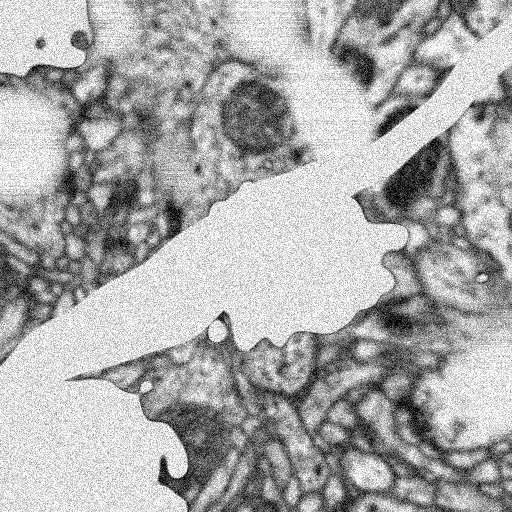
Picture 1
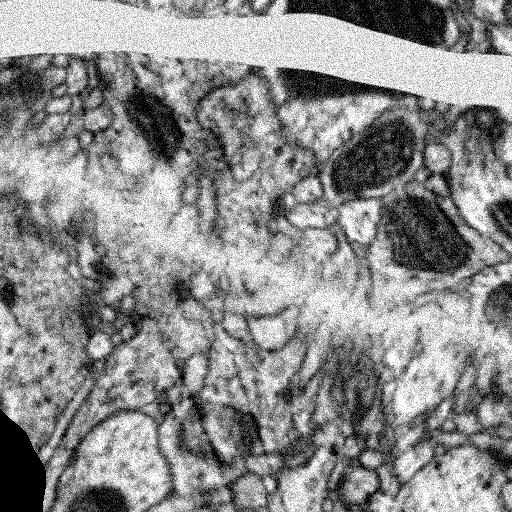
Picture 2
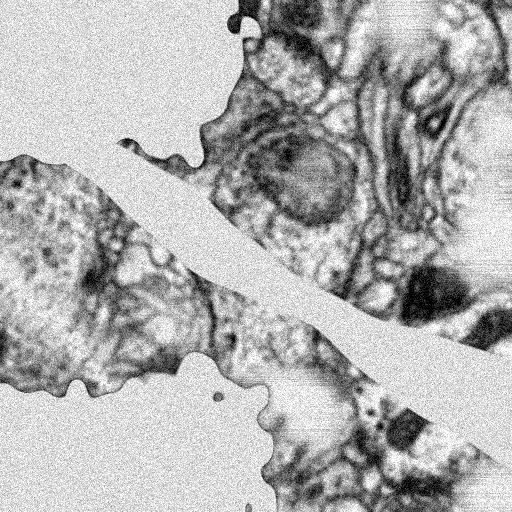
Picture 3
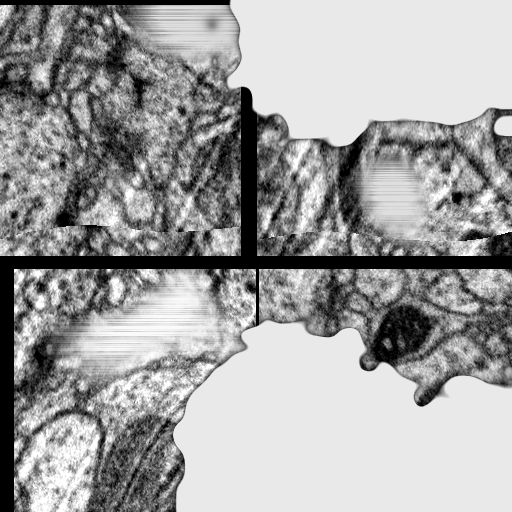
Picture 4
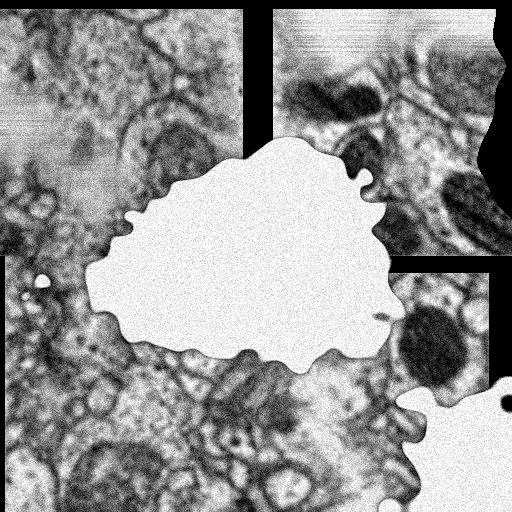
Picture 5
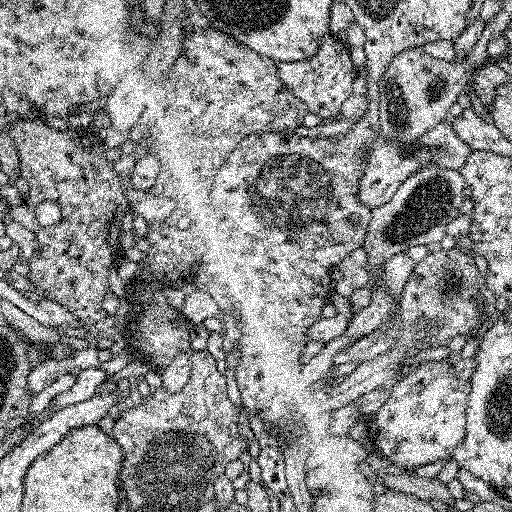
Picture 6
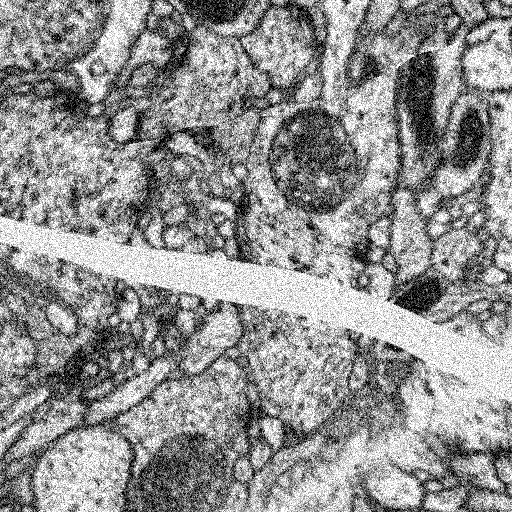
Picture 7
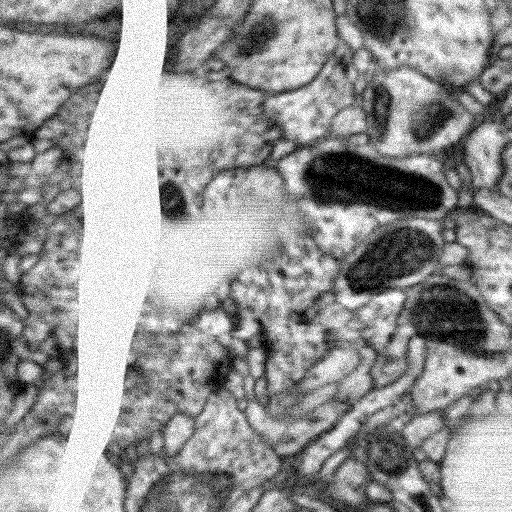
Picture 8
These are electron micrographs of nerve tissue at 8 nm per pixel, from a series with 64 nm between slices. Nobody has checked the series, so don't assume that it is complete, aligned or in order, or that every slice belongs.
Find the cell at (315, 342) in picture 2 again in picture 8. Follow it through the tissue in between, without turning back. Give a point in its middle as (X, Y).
(392, 361)

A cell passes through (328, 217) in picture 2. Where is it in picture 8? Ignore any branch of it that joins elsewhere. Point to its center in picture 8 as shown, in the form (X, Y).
(334, 318)

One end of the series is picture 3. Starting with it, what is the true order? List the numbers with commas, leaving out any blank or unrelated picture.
3, 4, 7, 1, 6, 5, 8, 2

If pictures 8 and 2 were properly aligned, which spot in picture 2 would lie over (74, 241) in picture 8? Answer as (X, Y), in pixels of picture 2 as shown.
(117, 160)

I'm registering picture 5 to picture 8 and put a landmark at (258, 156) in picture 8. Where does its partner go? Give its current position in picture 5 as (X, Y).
(163, 92)

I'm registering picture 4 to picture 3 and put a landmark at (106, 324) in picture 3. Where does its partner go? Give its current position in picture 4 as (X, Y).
(123, 284)

